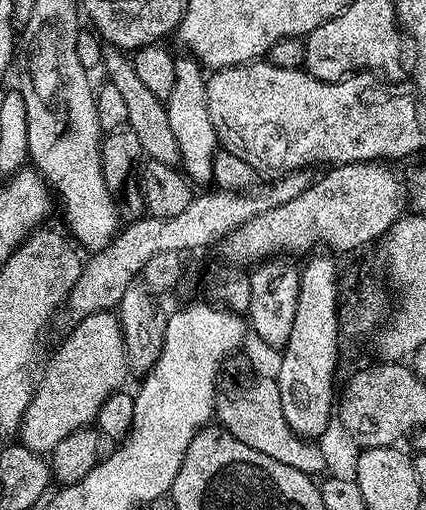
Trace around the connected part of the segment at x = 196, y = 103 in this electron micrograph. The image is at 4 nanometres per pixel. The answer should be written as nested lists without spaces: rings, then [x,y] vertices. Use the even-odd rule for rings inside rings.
[[[178,58],[174,61],[176,82],[172,86],[172,94],[165,97],[164,103],[168,110],[168,122],[172,125],[172,134],[176,134],[176,142],[180,145],[181,171],[195,185],[206,183],[209,185],[214,179],[212,172],[214,153],[218,151],[220,145],[206,105],[208,102],[207,77],[204,75],[203,65],[193,58],[185,59]]]

